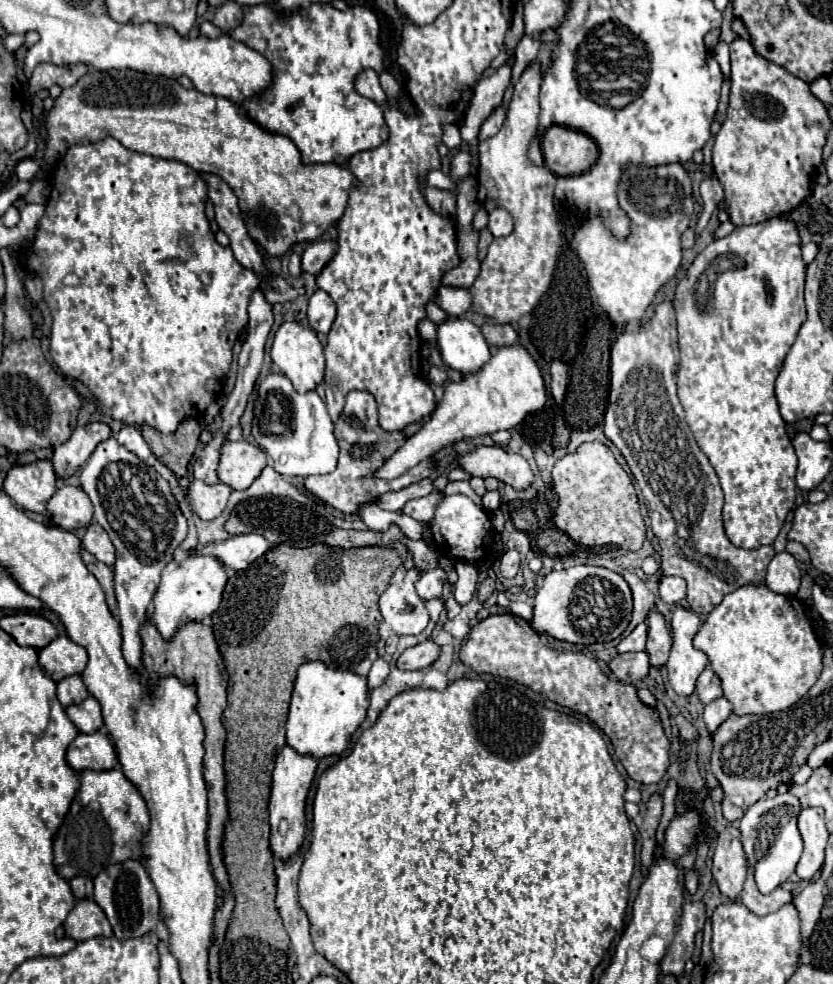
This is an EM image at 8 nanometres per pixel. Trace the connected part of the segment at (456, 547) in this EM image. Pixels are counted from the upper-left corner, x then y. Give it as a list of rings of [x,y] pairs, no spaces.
[[[442,494],[442,498],[436,504],[434,518],[430,520],[430,530],[434,540],[438,540],[438,546],[446,550],[446,554],[454,560],[466,560],[476,562],[486,554],[486,546],[490,542],[490,530],[492,522],[486,510],[478,508],[468,496],[464,494]]]

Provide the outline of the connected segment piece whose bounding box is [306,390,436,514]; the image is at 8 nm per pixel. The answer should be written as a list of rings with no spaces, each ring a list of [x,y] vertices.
[[[354,390],[346,396],[344,410],[342,410],[338,422],[334,424],[334,436],[340,446],[340,458],[338,458],[336,470],[326,476],[308,476],[306,490],[344,514],[354,514],[354,512],[358,512],[358,508],[362,504],[376,502],[386,492],[400,490],[400,488],[406,488],[410,484],[416,484],[416,482],[428,478],[436,466],[436,460],[428,458],[394,480],[382,480],[382,478],[374,476],[384,466],[388,456],[392,456],[392,452],[396,452],[396,448],[400,448],[400,444],[404,444],[406,436],[402,432],[384,432],[380,428],[378,404],[370,392]]]

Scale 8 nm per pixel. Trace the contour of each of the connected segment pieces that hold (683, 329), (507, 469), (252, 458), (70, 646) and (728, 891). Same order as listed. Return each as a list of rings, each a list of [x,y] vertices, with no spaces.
[[[772,218],[760,224],[752,224],[752,226],[740,226],[736,228],[732,234],[714,240],[712,244],[706,246],[706,250],[702,250],[696,260],[692,262],[692,266],[686,272],[686,278],[682,278],[678,282],[676,288],[676,296],[674,296],[674,310],[676,310],[676,320],[678,320],[678,334],[680,334],[680,368],[678,368],[678,398],[684,406],[686,412],[686,422],[698,442],[698,446],[702,448],[702,452],[708,456],[710,464],[714,466],[718,478],[720,478],[720,486],[724,490],[724,530],[728,540],[738,546],[738,548],[746,548],[746,550],[754,550],[760,546],[770,546],[780,530],[780,526],[786,520],[786,514],[794,508],[794,498],[796,498],[796,484],[794,484],[794,476],[796,476],[796,452],[792,448],[792,440],[786,432],[786,422],[780,416],[778,410],[778,400],[774,394],[774,384],[776,384],[776,376],[780,374],[782,362],[790,350],[790,346],[794,344],[800,326],[806,320],[806,306],[804,306],[804,280],[806,280],[806,264],[800,256],[800,236],[796,230],[796,224],[786,220],[786,218]]]
[[[480,446],[470,454],[458,456],[460,468],[480,478],[496,478],[514,490],[528,490],[534,484],[534,472],[530,464],[518,456],[508,454],[498,446]]]
[[[246,440],[238,442],[224,442],[220,466],[218,466],[218,478],[220,482],[232,486],[234,490],[246,490],[252,486],[256,476],[266,468],[268,456],[266,452],[250,444]]]
[[[58,636],[38,652],[38,662],[46,676],[50,676],[54,682],[60,682],[66,676],[82,674],[88,664],[88,654],[68,636]]]
[[[726,826],[716,838],[712,874],[718,882],[718,888],[728,898],[738,898],[744,876],[746,876],[746,856],[744,846],[740,844],[740,830],[734,826]]]

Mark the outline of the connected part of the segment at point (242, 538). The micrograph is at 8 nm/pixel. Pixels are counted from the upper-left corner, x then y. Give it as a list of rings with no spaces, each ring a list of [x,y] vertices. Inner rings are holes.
[[[238,534],[218,544],[200,546],[192,552],[216,556],[226,568],[232,568],[232,570],[246,570],[254,560],[264,556],[268,548],[272,548],[272,544],[260,534]]]

